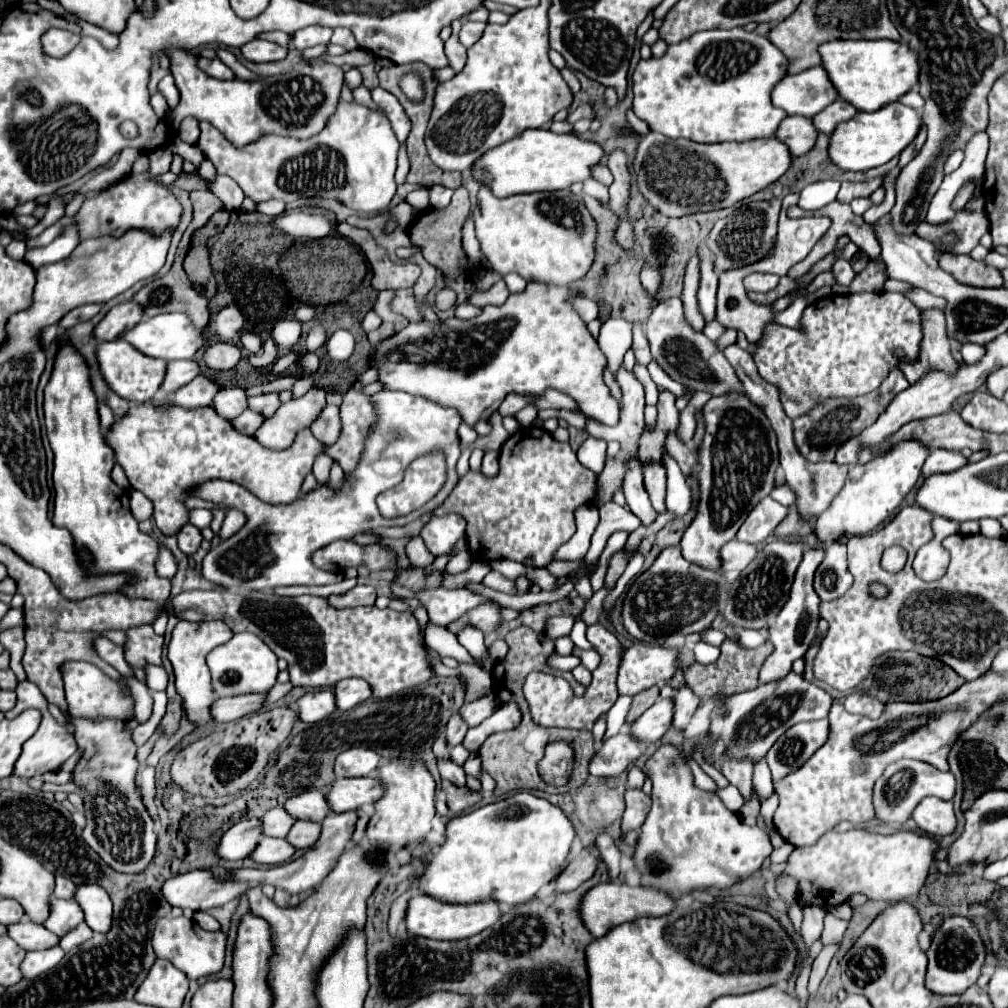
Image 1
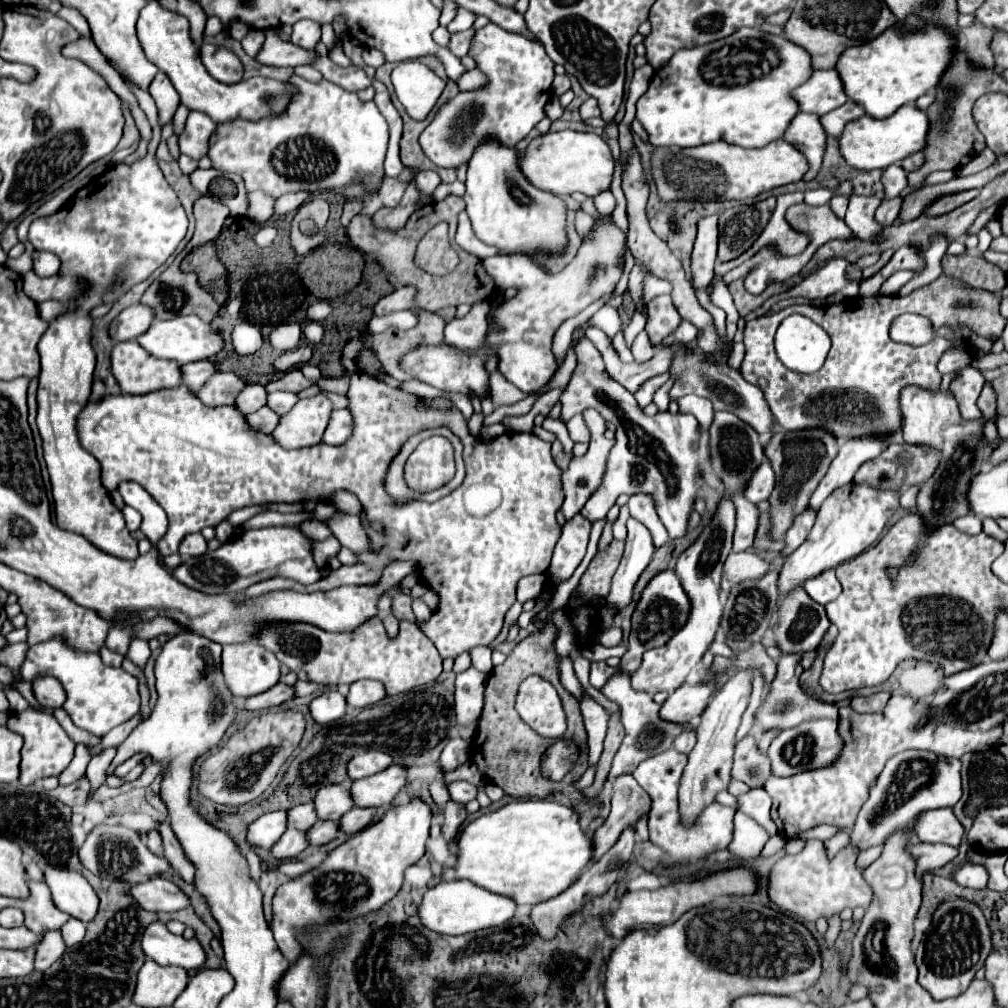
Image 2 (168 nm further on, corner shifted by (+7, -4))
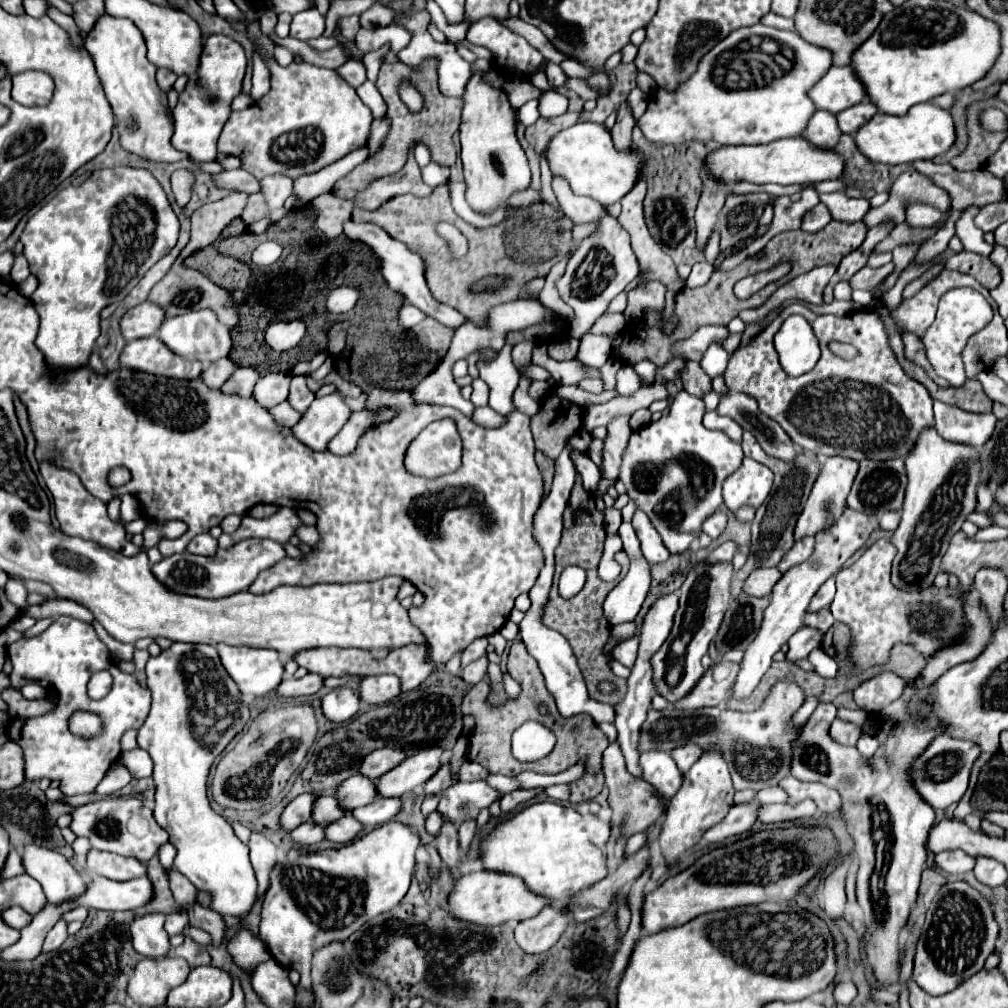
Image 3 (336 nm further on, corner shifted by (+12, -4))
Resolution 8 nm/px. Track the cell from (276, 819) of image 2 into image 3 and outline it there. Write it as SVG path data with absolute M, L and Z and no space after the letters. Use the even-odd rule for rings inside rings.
M299 794L295 800L291 800L281 814L281 826L285 830L293 830L299 824L307 822L311 818L315 800L317 800L317 794Z

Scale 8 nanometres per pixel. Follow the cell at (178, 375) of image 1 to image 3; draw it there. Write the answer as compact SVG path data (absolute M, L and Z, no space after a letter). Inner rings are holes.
M221 358L205 368L205 372L201 374L201 380L205 380L209 388L221 388L227 382L227 378L235 372L235 368L237 368L235 362L231 362L229 358Z

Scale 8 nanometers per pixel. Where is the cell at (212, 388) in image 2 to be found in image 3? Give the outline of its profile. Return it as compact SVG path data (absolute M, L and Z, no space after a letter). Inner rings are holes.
M237 368L237 372L233 372L233 376L225 382L225 386L221 386L221 390L227 394L237 394L237 396L249 398L253 394L253 386L257 384L259 378L261 376L255 368Z

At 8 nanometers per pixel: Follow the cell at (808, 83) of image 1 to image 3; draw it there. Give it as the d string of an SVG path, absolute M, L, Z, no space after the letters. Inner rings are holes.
M833 66L809 92L817 110L839 114L867 98L865 86L851 66Z

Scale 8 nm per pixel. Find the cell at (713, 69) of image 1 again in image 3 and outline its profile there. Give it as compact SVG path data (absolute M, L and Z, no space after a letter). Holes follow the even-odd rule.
M753 24L747 28L737 28L733 30L725 40L721 40L711 52L707 52L697 68L697 72L677 88L677 92L665 92L657 90L647 104L645 114L637 120L637 126L643 130L645 138L651 142L661 142L661 144L679 144L681 140L715 140L719 144L769 144L779 138L789 138L789 136L801 136L801 132L807 128L811 116L815 114L815 104L809 98L809 90L825 76L825 72L831 68L833 56L831 50L819 48L815 44L805 42L797 32L789 30L777 30L769 28L765 24ZM765 46L777 46L775 54L769 54L767 60L761 58L761 62L755 58L755 76L751 76L749 62L745 60L747 52L757 54L765 50ZM733 62L745 62L745 70L739 70L733 66Z

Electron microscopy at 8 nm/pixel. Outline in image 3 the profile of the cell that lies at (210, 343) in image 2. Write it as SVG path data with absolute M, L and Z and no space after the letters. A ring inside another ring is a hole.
M199 310L199 312L167 318L161 330L157 332L157 336L165 344L169 344L169 348L173 348L173 352L177 352L179 356L201 360L205 366L217 362L219 358L229 356L229 350L231 350L231 330L219 322L213 310Z

